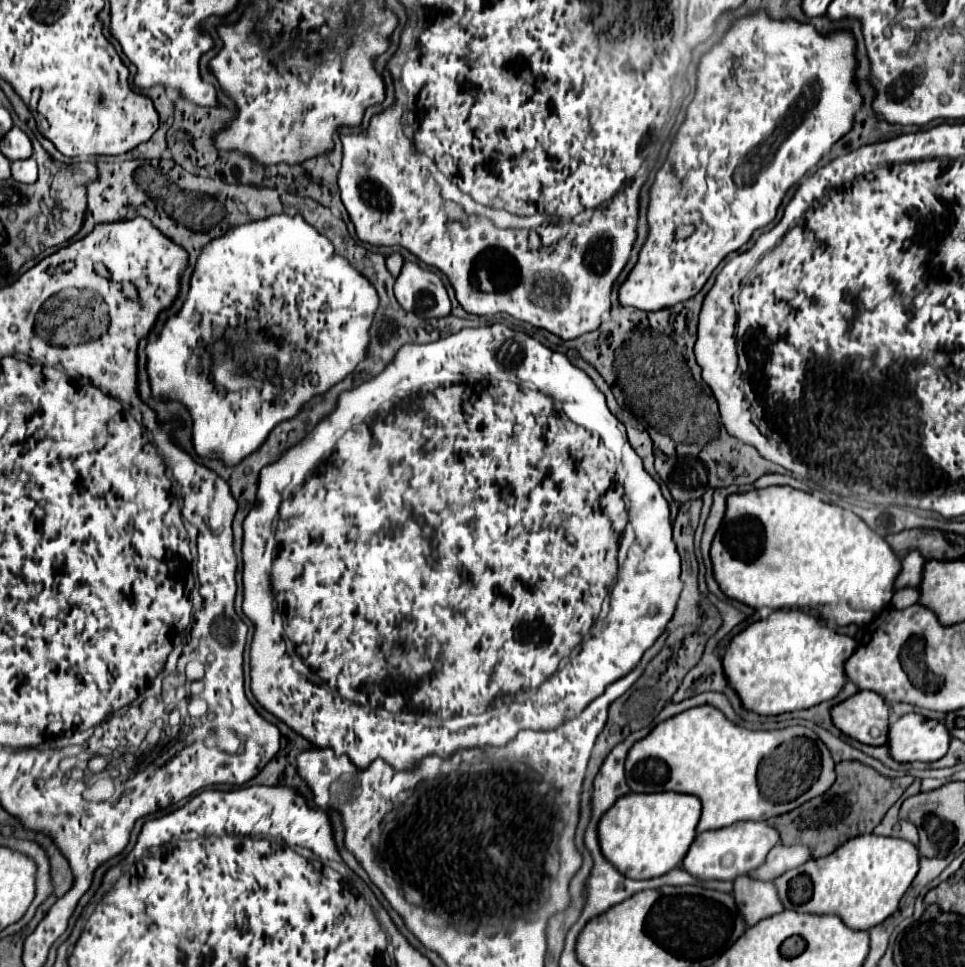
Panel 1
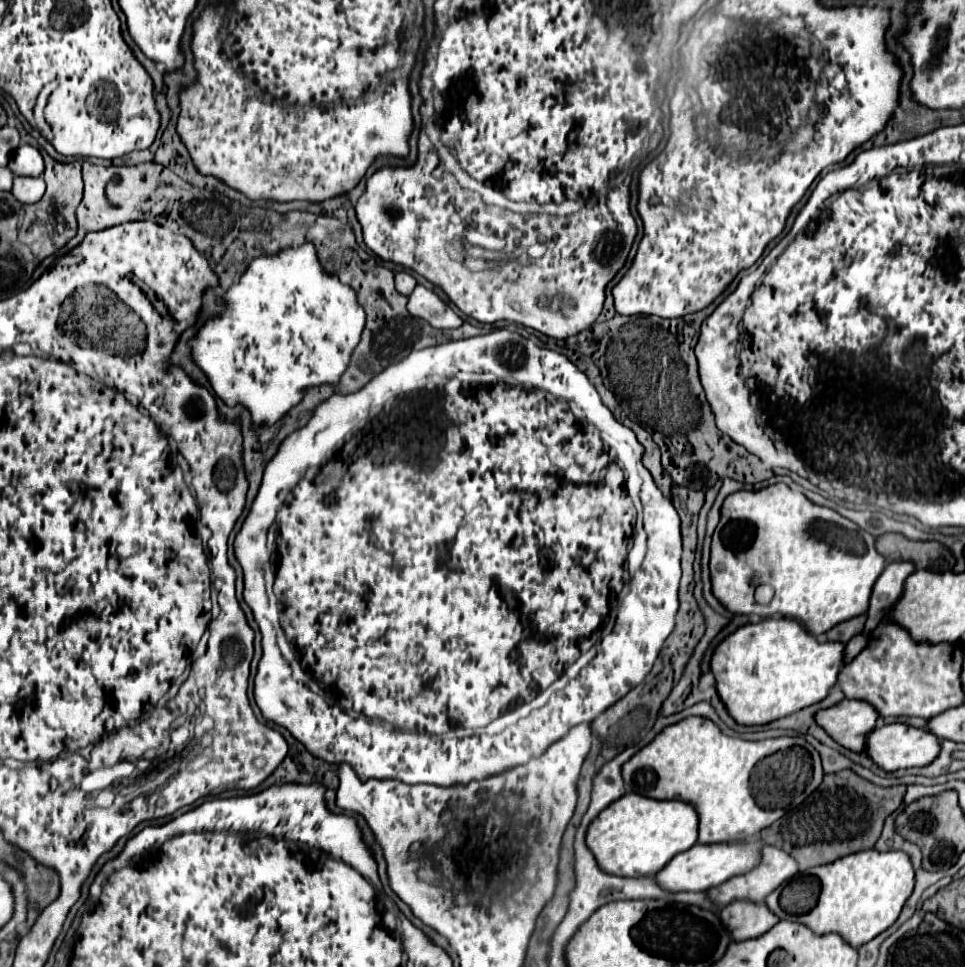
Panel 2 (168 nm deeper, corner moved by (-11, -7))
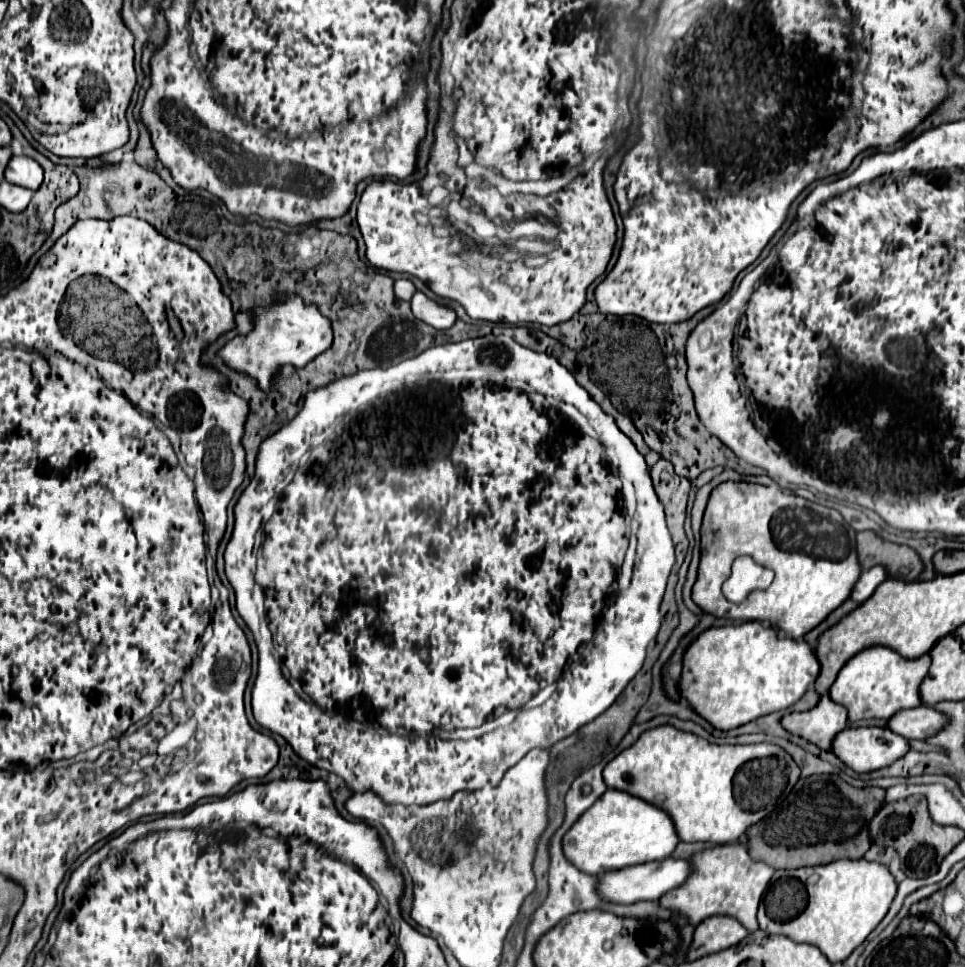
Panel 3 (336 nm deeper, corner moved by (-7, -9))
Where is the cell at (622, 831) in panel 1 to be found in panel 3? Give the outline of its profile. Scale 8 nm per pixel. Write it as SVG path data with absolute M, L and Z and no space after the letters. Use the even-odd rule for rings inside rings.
M607 790L563 836L563 852L579 870L603 876L605 872L669 858L679 842L675 824L665 810L621 790Z

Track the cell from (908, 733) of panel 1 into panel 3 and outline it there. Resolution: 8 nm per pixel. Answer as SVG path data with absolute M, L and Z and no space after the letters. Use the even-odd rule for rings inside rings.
M847 728L835 736L833 752L855 772L891 766L911 748L909 740L889 728Z

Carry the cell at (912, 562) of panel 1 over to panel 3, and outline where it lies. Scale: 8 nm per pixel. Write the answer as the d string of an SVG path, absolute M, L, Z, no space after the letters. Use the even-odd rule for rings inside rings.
M873 566L869 570L865 570L861 574L861 578L857 580L853 592L851 592L851 598L857 602L857 604L863 604L865 600L869 600L873 596L873 592L877 590L877 586L881 582L885 582L889 576L887 576L887 570L885 568L879 568L879 566Z

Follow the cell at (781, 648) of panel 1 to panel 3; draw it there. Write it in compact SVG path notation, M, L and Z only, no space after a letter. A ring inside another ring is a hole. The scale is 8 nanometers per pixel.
M743 622L739 626L709 628L687 648L679 690L683 698L689 700L693 710L715 728L733 730L771 712L791 708L799 698L803 698L807 688L815 684L819 670L821 664L817 652L805 640L781 638L773 626L763 622Z

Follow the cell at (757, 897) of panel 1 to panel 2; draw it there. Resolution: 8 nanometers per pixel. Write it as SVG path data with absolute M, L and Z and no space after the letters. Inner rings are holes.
M731 902L719 912L719 918L723 926L727 926L731 940L751 940L765 934L771 926L779 922L775 914L767 910L765 904L753 904L753 902Z

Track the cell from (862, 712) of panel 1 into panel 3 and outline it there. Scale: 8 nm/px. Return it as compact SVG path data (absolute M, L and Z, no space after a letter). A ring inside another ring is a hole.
M825 694L813 710L783 716L783 726L823 750L833 750L835 736L849 726L849 714L845 706L833 702Z

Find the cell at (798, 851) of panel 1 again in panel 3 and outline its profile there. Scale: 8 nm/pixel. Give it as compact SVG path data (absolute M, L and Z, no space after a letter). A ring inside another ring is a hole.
M727 844L721 848L713 848L713 850L703 850L695 854L691 862L695 868L693 870L695 876L689 876L689 880L683 886L665 894L661 898L661 904L665 908L679 912L681 924L687 920L691 924L701 924L709 916L727 914L727 916L739 918L739 922L745 924L747 930L755 932L759 928L755 914L757 914L759 902L765 890L771 884L775 868L767 866L767 862L763 860L753 860L749 852L739 844Z

